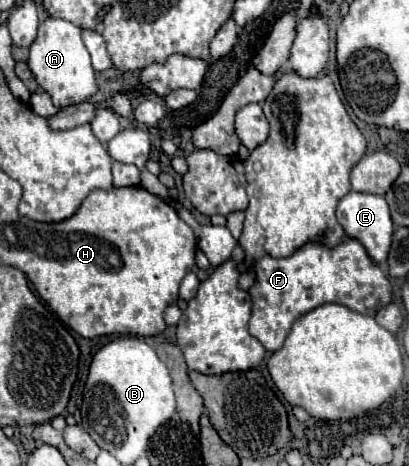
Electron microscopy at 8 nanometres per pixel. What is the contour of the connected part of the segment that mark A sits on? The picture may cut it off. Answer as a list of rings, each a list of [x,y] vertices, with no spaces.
[[[47,17],[43,23],[39,23],[37,39],[31,45],[29,67],[35,73],[35,79],[39,81],[39,85],[53,97],[53,103],[57,107],[87,101],[97,91],[95,69],[91,65],[89,51],[81,39],[81,31],[83,31],[81,27],[65,19]]]

